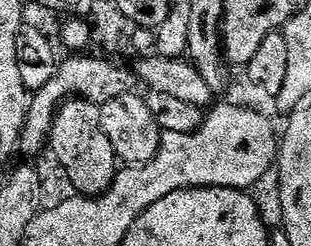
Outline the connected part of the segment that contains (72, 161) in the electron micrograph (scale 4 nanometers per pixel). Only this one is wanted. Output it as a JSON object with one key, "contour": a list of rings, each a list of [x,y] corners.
{"contour":[[[70,99],[56,111],[48,137],[53,159],[62,169],[66,168],[75,193],[83,197],[97,197],[109,189],[118,171],[118,157],[112,142],[103,132],[99,120],[100,108],[82,99]]]}

